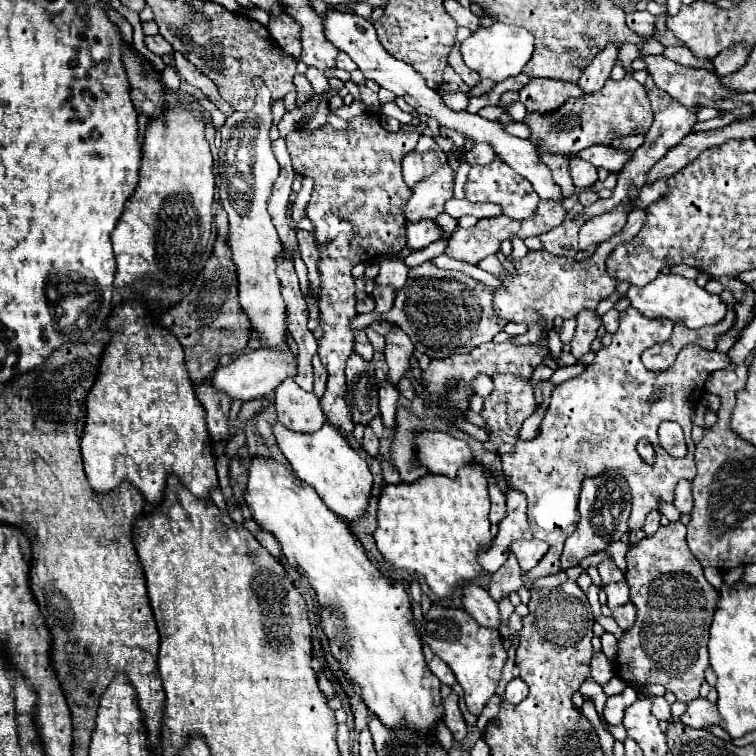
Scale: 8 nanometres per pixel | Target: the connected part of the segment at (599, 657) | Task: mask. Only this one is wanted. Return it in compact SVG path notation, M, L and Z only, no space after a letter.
M596 652L592 656L592 678L598 684L606 684L612 676L614 676L614 664L602 652Z

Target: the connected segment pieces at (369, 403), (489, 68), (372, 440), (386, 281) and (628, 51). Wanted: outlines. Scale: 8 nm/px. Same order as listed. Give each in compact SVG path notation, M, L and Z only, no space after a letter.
M352 354L346 364L346 404L352 412L354 424L370 424L378 410L378 380L374 378L374 368L370 362L362 360L358 354Z
M494 22L488 28L478 28L470 34L460 46L462 58L466 66L474 72L478 72L482 78L490 78L494 82L502 82L510 76L518 76L524 68L524 64L532 58L534 52L534 38L528 30L520 26L508 26L502 22Z
M366 426L364 438L362 438L362 448L364 448L372 458L378 456L378 448L380 448L380 444L378 444L378 440L376 440L376 436L374 436L374 432L372 432L370 426Z
M386 254L380 258L380 274L376 276L376 282L382 286L392 286L394 290L400 290L408 278L408 266L402 258L394 254Z
M624 44L622 48L620 48L620 52L618 52L618 60L622 62L622 68L628 72L628 74L632 74L632 62L638 58L638 48L634 46L634 44Z

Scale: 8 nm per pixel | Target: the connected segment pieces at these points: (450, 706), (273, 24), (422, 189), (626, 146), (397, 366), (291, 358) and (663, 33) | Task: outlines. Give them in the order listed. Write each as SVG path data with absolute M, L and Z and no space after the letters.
M450 694L446 700L444 700L444 724L450 728L454 740L464 740L466 738L466 722L462 718L462 712L458 708L458 696L456 694Z
M280 2L280 18L270 18L268 30L286 54L294 58L300 56L300 24L284 14L284 2Z
M446 164L436 174L424 178L412 188L412 196L404 208L408 222L420 222L424 218L436 218L444 210L444 202L452 198L454 174Z
M628 136L628 138L618 138L610 146L616 150L632 150L634 152L642 142L644 142L644 136Z
M394 326L384 338L386 338L384 354L386 354L386 364L390 368L388 378L390 378L390 382L396 384L402 378L402 374L406 370L410 370L408 360L410 360L412 352L414 352L414 346L412 346L410 338L398 326Z
M262 346L250 354L240 354L228 366L220 366L212 376L212 384L218 390L224 390L232 400L238 398L246 402L274 394L274 390L278 388L280 382L284 382L284 378L294 376L296 376L296 356L288 346L284 346L284 350L268 350L268 346Z
M658 16L654 36L656 36L664 46L684 46L684 42L678 42L678 38L666 28L666 16Z

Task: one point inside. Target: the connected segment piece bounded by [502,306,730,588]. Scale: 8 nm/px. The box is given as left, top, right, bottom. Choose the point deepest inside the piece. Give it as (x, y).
(592, 424)

